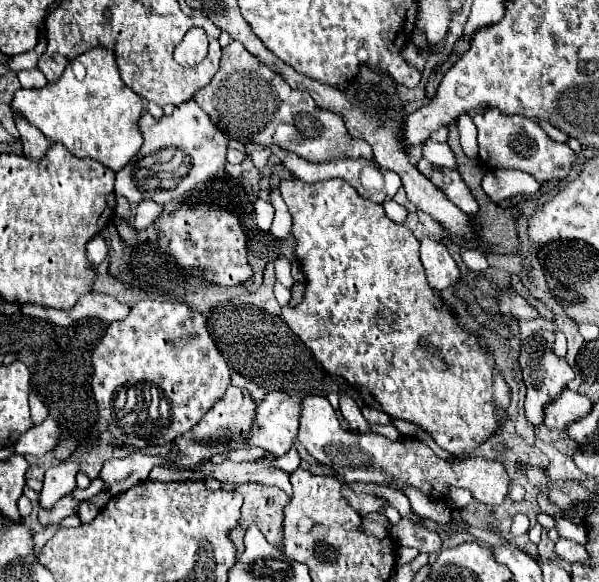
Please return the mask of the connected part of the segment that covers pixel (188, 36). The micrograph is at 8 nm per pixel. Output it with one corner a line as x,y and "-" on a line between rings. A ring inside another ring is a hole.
195,27
190,29
176,46
173,58
182,66
195,66
206,57
207,47
208,39
205,31

